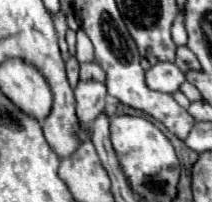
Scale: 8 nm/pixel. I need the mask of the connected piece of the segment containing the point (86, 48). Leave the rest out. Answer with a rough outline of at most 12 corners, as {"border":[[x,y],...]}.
{"border":[[77,31],[77,59],[79,63],[95,61],[89,37]]}

